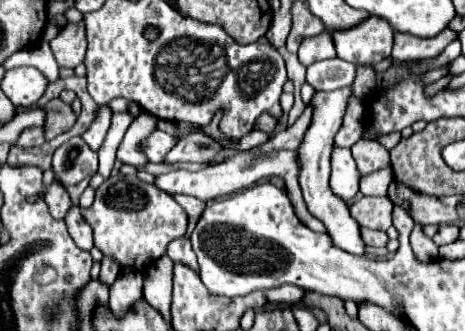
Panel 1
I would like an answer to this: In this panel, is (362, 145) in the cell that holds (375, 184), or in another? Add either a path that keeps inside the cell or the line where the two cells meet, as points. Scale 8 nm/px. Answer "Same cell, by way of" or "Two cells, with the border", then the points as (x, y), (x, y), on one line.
Two cells, with the border (362, 176), (371, 175), (373, 172), (390, 167)

